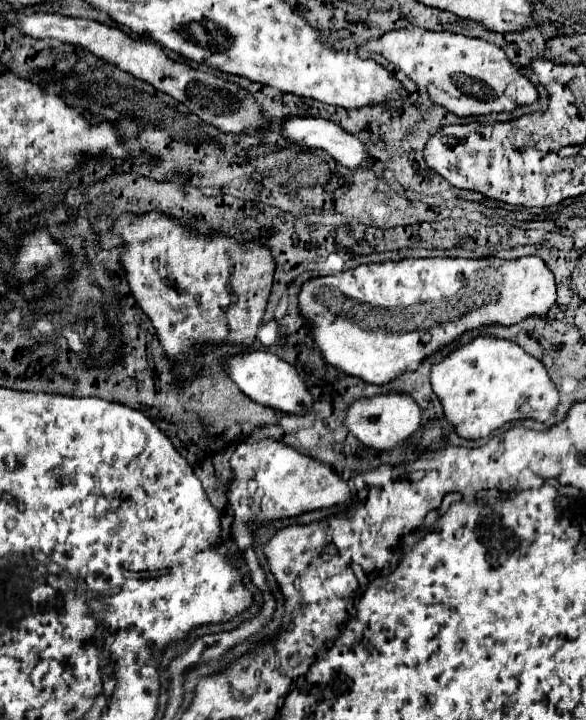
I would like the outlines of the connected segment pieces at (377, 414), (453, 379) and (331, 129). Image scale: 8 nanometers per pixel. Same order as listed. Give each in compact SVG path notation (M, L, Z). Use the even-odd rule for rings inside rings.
M389 393L377 395L373 399L361 399L347 409L347 429L363 445L377 451L391 451L395 447L403 447L419 427L421 427L421 407L413 401L411 395L405 393Z
M481 335L481 337L473 339L471 343L457 347L441 363L433 365L431 385L443 405L445 419L453 425L455 433L461 435L463 439L489 437L495 429L503 427L505 423L521 421L521 419L535 419L535 421L545 423L559 405L559 391L557 391L555 383L551 381L545 365L539 359L525 353L513 341L493 339L487 335Z
M289 117L283 125L283 133L287 139L295 141L301 147L327 151L335 161L349 169L357 169L371 159L369 149L363 141L327 119Z

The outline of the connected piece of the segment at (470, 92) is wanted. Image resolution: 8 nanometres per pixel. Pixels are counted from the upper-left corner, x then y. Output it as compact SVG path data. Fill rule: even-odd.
M413 27L385 33L377 41L367 41L363 47L371 53L383 55L391 65L395 65L395 69L403 71L419 87L425 87L437 105L443 105L461 117L513 113L521 105L533 105L539 101L537 87L521 75L519 67L505 57L501 47L489 41ZM509 85L511 95L505 93Z

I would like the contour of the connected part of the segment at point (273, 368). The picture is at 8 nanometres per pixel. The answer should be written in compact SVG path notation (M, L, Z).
M269 351L243 353L243 355L225 359L225 363L227 363L227 373L235 381L235 385L255 403L289 413L289 415L307 413L313 407L313 395L309 393L305 381L299 377L297 369L273 353Z

